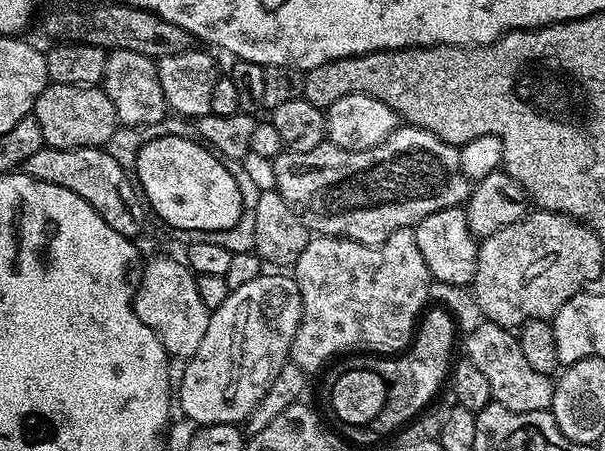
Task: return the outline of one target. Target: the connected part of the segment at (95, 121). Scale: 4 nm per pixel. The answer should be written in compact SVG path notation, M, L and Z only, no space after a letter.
M50 83L39 95L39 99L35 99L31 116L39 119L45 144L56 149L105 147L119 126L115 107L101 87L71 87Z

